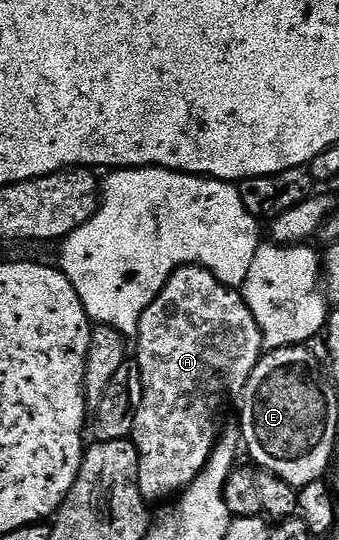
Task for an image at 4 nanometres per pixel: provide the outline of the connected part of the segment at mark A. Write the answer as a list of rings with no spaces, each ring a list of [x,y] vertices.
[[[176,268],[135,325],[135,372],[139,386],[141,382],[141,401],[139,398],[135,404],[131,439],[138,450],[138,486],[146,501],[153,502],[172,492],[180,493],[204,470],[218,439],[219,425],[223,420],[221,407],[225,404],[225,395],[229,396],[231,392],[229,383],[233,376],[241,378],[254,371],[258,367],[257,359],[258,362],[262,359],[263,341],[259,326],[251,330],[236,307],[225,301],[224,295],[229,287],[219,283],[207,268]]]

